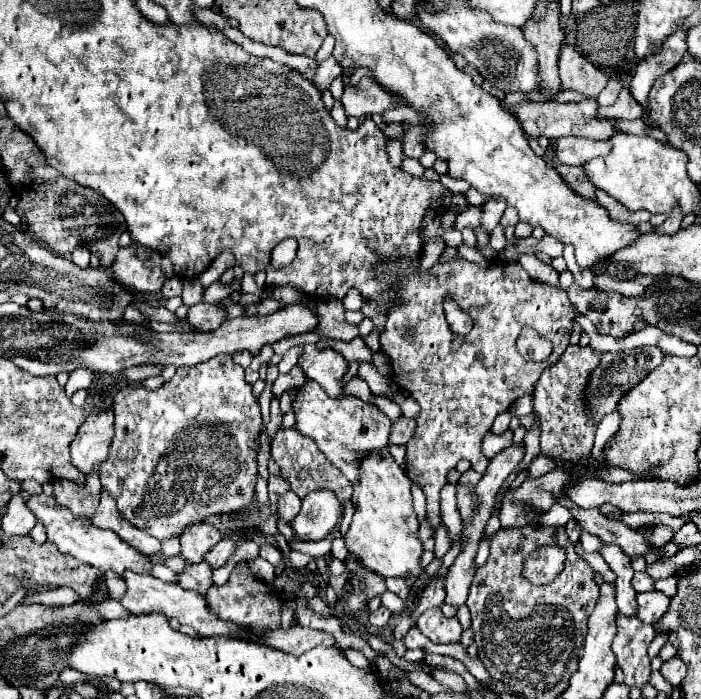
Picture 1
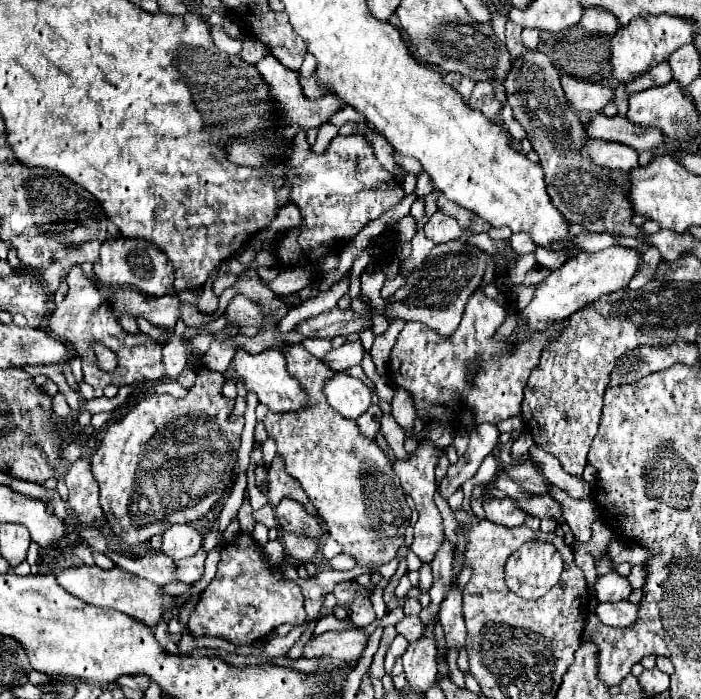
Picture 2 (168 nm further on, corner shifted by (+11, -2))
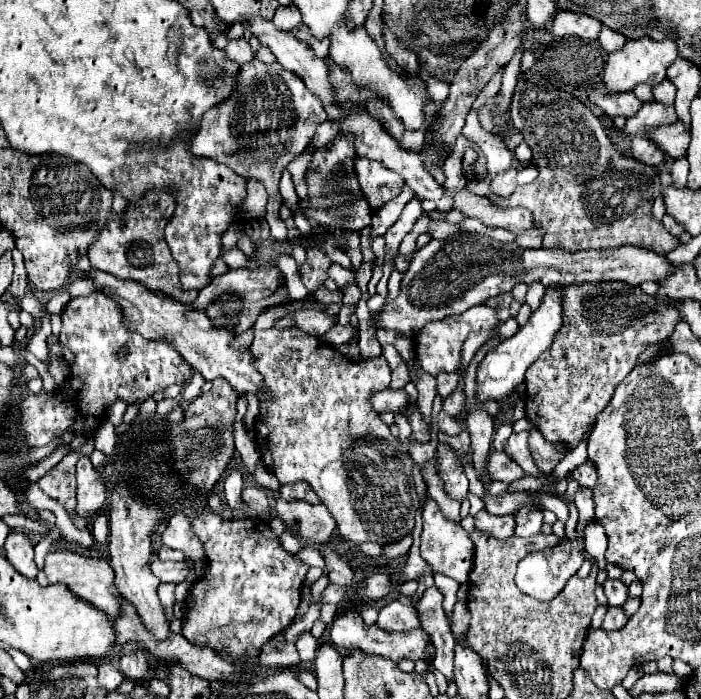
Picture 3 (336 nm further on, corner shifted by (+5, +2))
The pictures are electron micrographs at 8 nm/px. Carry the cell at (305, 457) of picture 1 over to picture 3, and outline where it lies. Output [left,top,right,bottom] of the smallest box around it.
[278,483,320,503]

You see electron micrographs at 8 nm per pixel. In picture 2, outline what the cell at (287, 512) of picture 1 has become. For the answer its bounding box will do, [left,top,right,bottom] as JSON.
[276,499,324,539]

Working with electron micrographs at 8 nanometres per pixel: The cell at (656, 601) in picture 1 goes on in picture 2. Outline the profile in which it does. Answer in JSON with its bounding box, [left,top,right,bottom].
[596,601,638,627]

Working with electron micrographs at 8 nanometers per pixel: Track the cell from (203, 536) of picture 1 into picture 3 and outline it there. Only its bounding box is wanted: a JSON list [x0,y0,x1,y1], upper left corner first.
[162,513,206,577]

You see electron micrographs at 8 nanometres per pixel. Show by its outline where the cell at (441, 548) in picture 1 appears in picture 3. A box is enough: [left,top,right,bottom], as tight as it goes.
[418,585,454,681]

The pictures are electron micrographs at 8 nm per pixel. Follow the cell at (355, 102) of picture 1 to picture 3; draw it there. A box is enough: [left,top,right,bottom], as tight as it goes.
[190,59,328,241]

